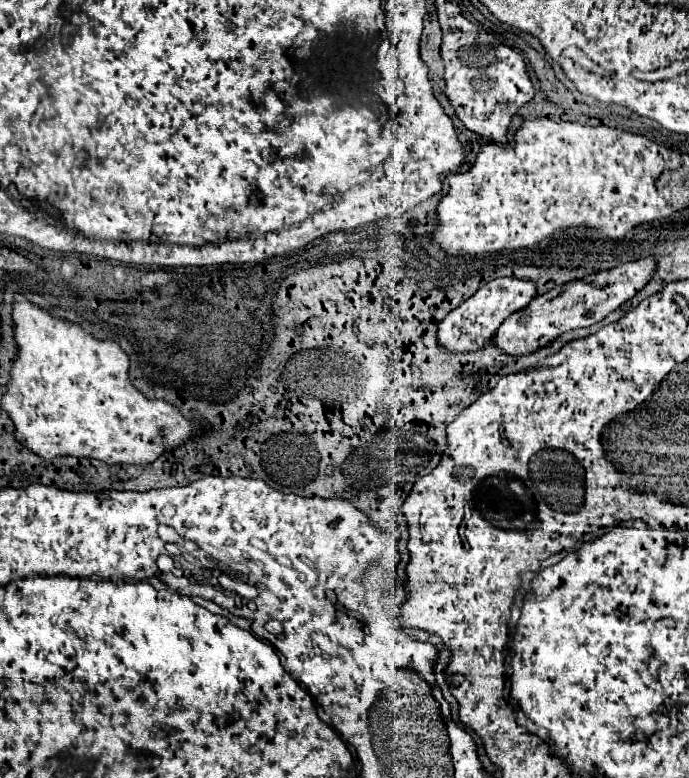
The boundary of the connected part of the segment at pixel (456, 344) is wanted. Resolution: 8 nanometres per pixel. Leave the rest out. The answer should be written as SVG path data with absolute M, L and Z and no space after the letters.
M495 278L481 286L475 296L465 300L461 306L451 310L445 320L439 322L437 340L443 350L455 352L475 352L481 350L493 336L495 330L509 318L513 312L519 312L529 306L529 302L537 296L537 284L531 280L517 280L517 278Z

